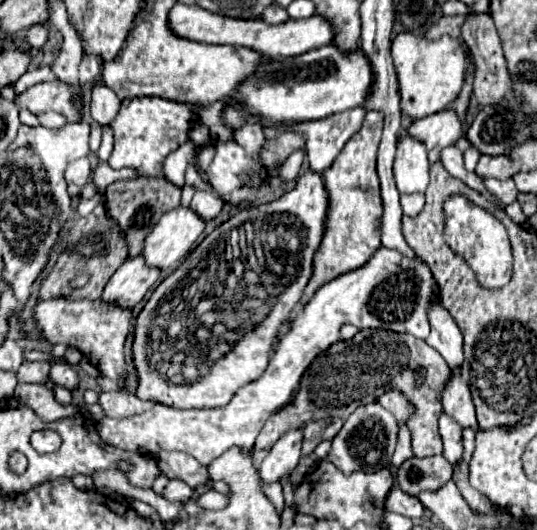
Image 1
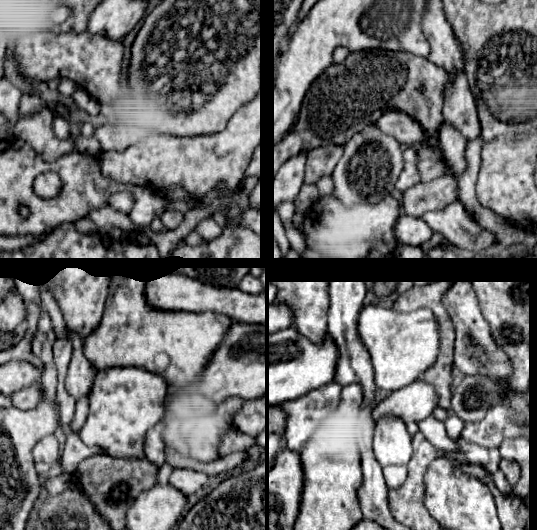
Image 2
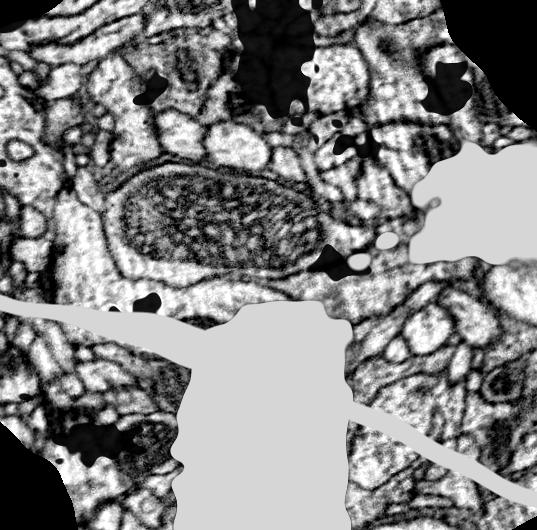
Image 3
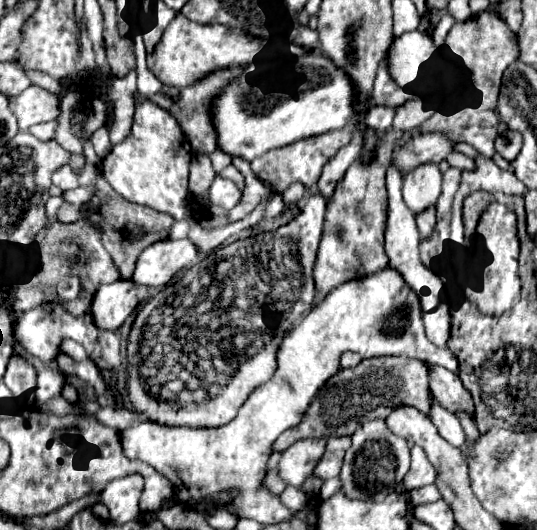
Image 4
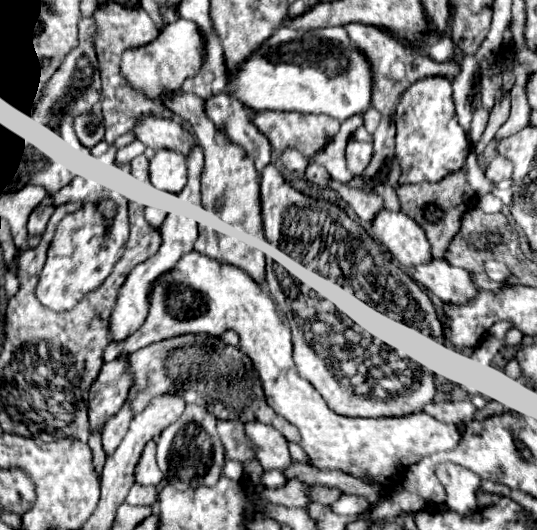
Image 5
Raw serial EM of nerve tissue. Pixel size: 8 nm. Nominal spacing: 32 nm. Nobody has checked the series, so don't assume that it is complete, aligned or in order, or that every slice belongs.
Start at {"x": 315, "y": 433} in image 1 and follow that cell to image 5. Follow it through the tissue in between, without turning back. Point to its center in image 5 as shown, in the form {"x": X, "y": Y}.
{"x": 233, "y": 434}

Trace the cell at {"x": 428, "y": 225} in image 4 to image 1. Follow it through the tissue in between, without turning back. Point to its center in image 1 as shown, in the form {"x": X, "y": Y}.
{"x": 412, "y": 204}

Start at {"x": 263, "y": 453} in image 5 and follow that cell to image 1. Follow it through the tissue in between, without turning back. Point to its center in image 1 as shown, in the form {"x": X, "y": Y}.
{"x": 283, "y": 458}

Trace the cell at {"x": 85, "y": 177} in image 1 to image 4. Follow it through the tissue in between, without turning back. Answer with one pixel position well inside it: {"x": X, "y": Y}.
{"x": 65, "y": 177}

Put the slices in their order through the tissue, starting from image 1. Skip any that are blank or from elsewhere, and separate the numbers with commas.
1, 2, 3, 5, 4

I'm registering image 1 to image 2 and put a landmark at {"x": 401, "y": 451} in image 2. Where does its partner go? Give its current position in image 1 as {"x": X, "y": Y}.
{"x": 419, "y": 180}

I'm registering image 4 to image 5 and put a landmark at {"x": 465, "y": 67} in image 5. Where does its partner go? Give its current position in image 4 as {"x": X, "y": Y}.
{"x": 122, "y": 91}

